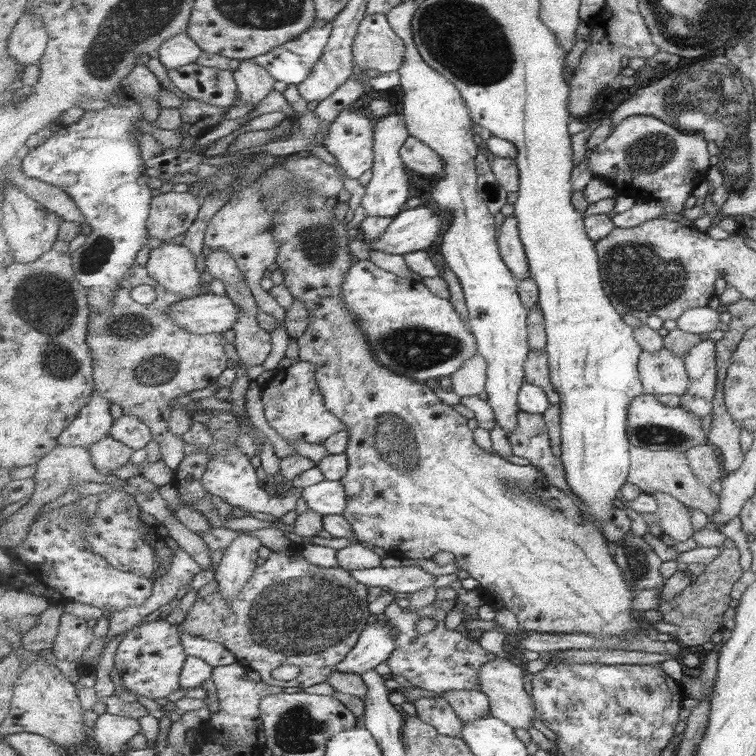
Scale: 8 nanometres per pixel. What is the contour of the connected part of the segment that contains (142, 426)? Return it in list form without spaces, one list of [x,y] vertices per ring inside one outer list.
[[[123,414],[115,421],[110,435],[133,450],[139,450],[153,441],[154,434],[139,417]]]

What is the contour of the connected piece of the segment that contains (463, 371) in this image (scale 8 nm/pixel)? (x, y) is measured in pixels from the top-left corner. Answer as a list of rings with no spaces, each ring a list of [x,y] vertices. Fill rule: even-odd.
[[[479,352],[475,353],[465,364],[450,377],[453,390],[460,397],[483,396],[488,381],[489,363]]]

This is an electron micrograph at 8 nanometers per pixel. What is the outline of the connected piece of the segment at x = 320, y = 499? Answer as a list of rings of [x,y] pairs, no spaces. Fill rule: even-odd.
[[[325,480],[314,486],[307,486],[303,489],[301,499],[305,501],[308,509],[324,516],[343,515],[348,506],[345,484],[340,481]]]

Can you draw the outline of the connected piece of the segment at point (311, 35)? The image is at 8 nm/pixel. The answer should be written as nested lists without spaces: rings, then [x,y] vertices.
[[[331,23],[322,28],[311,28],[299,38],[251,60],[267,69],[277,81],[299,86],[310,78],[331,40],[332,31]]]

